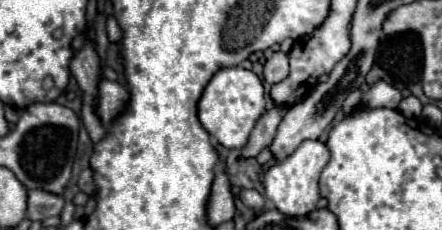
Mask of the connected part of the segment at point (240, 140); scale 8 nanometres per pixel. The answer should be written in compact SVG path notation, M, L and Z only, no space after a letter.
M228 67L220 69L204 89L204 95L198 103L198 117L202 127L224 147L242 149L250 137L250 131L254 129L254 123L266 111L264 105L264 85L258 75L244 67Z

